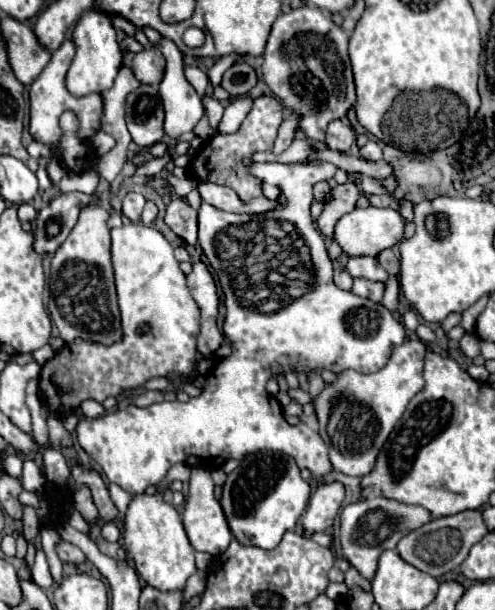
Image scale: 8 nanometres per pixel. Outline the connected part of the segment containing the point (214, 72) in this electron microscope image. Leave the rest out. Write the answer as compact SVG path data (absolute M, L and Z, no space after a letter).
M223 56L223 58L219 58L211 68L209 68L209 72L207 72L207 76L209 76L209 80L211 80L211 86L215 88L215 86L219 86L221 84L221 76L223 76L223 72L237 60L239 56Z

